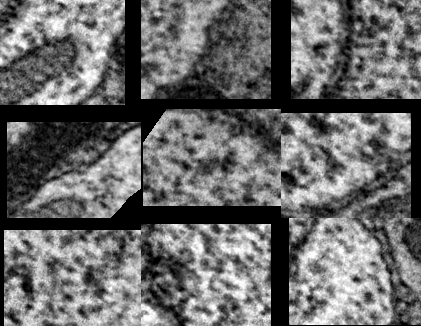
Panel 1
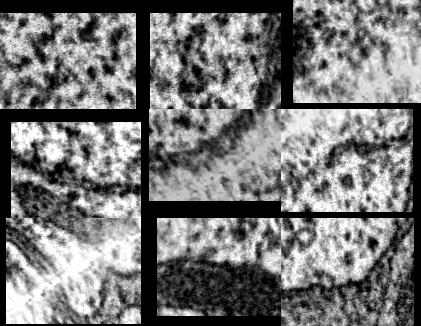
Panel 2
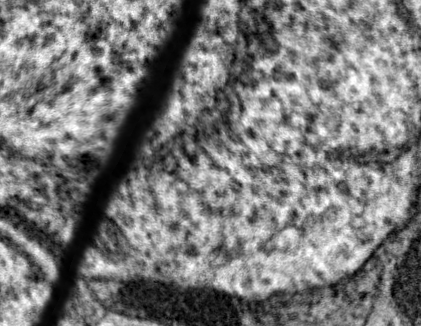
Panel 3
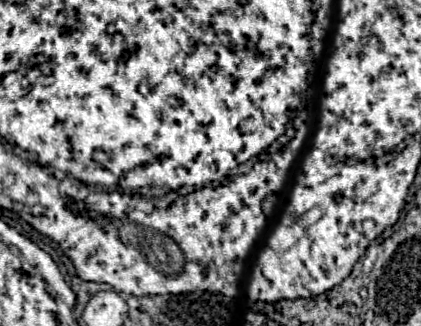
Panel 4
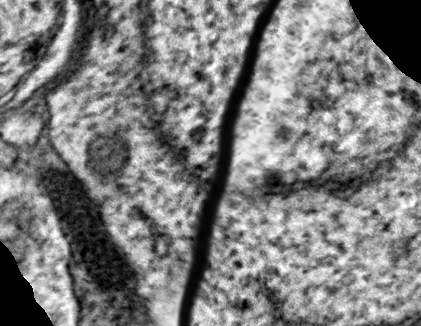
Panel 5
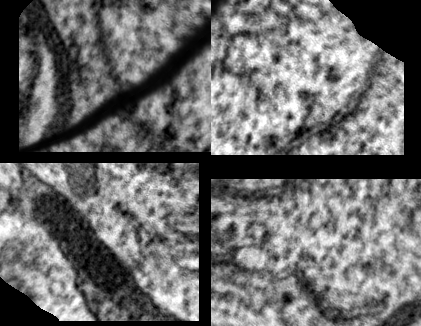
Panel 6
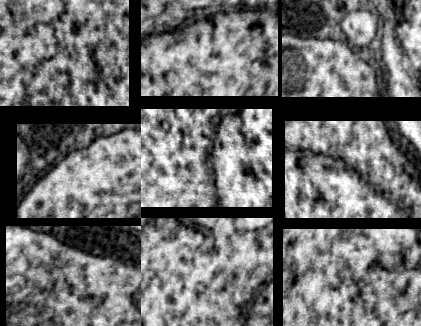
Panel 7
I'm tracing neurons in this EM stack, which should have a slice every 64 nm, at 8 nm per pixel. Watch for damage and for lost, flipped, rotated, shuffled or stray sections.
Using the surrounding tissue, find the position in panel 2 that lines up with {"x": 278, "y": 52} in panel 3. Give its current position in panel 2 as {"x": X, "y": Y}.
{"x": 314, "y": 66}

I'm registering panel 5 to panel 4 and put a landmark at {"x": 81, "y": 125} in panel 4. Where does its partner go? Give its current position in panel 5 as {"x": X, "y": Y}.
{"x": 196, "y": 33}

